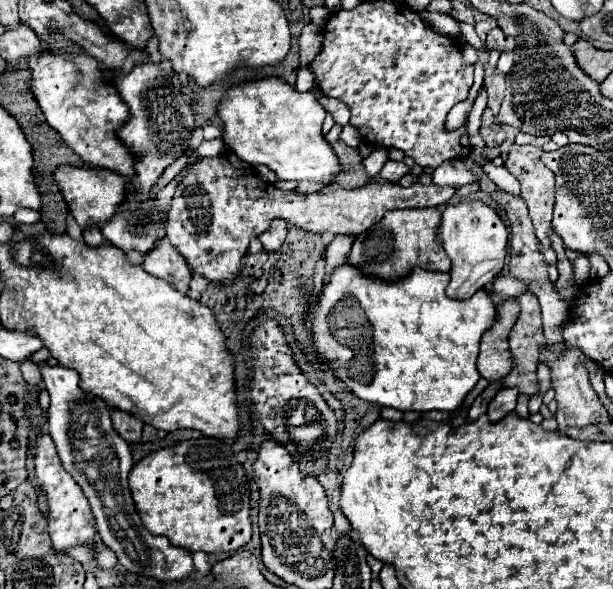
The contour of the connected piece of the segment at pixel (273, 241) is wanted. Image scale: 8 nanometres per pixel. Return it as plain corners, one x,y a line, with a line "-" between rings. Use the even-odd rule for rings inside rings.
274,220
274,224
264,234
260,234
258,240
262,242
262,248
266,252
276,252
276,250
280,250
280,246
286,238
286,232
288,232
286,222
284,220

